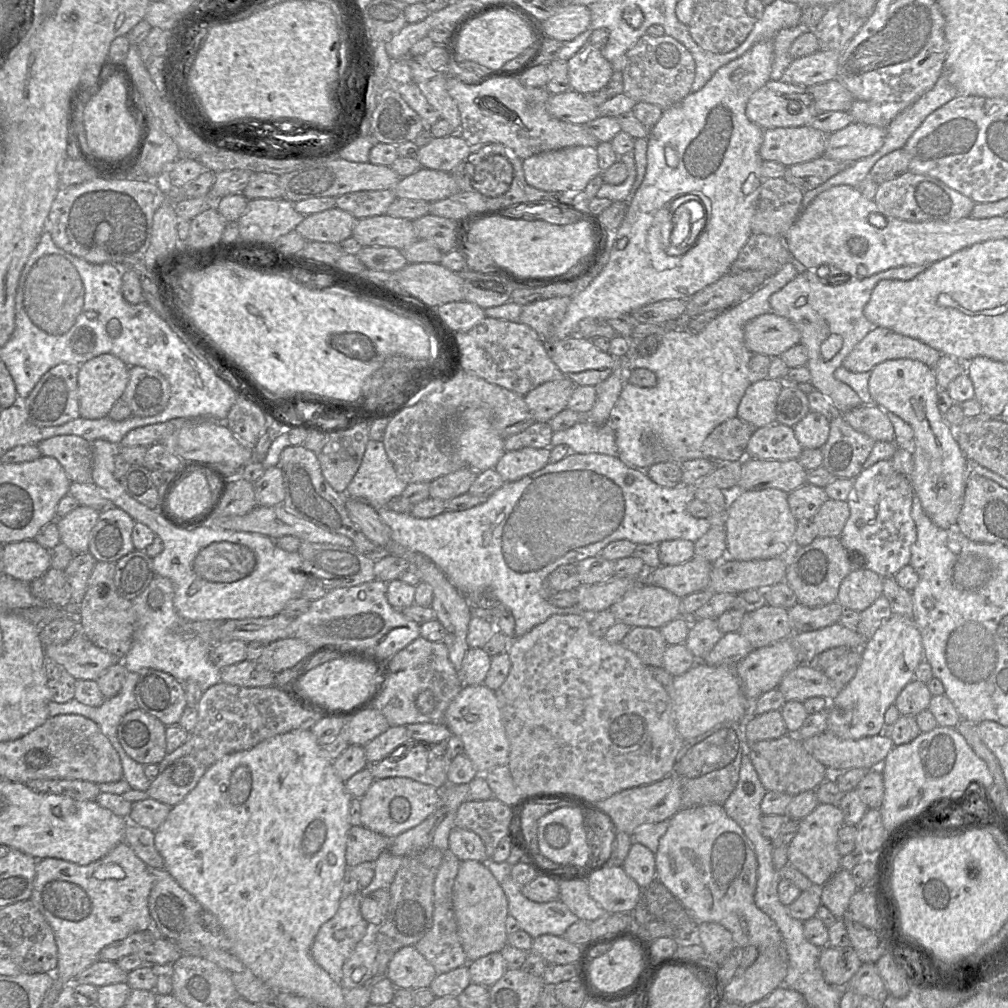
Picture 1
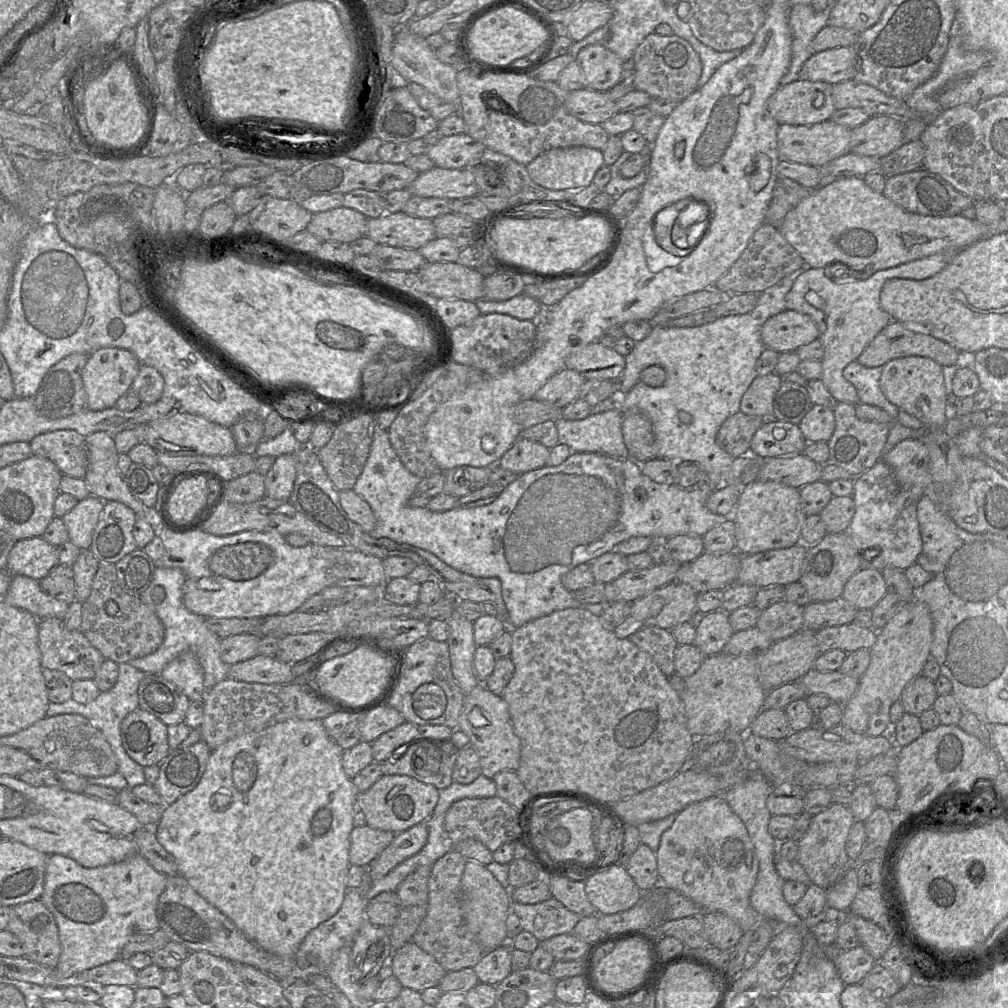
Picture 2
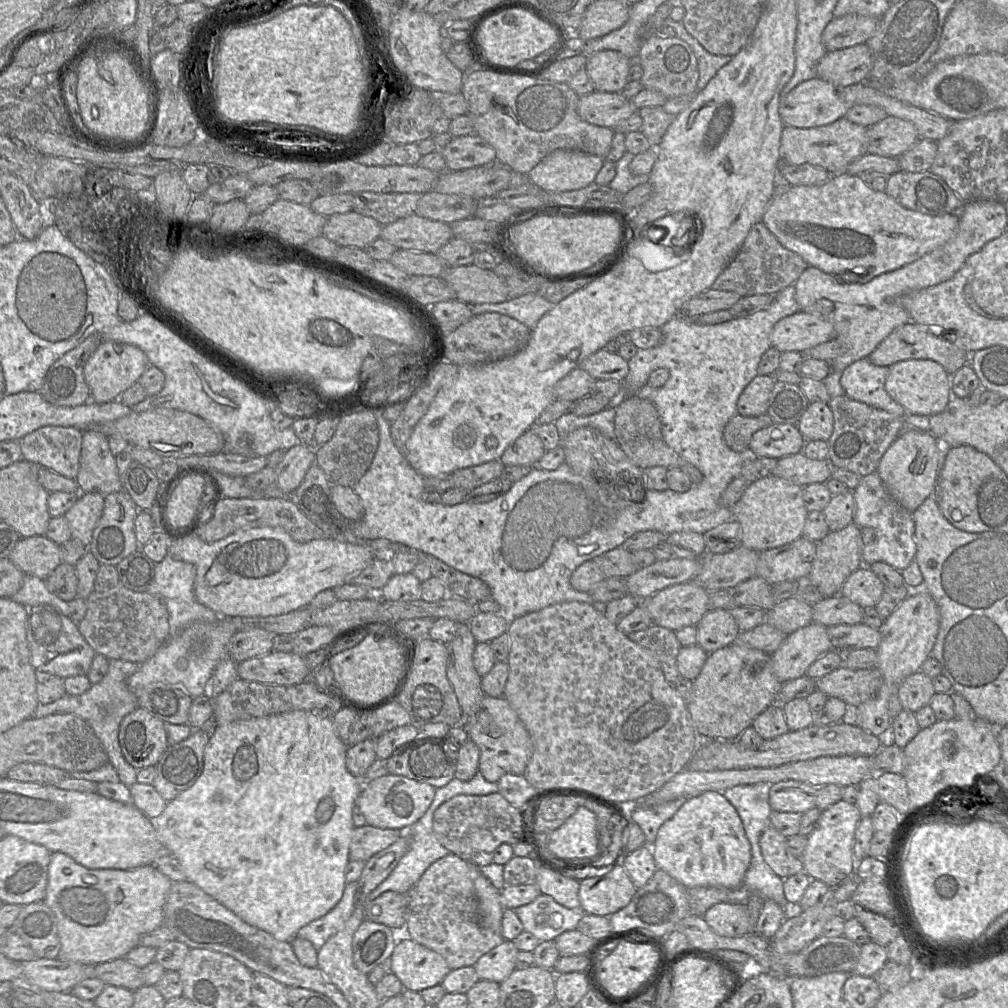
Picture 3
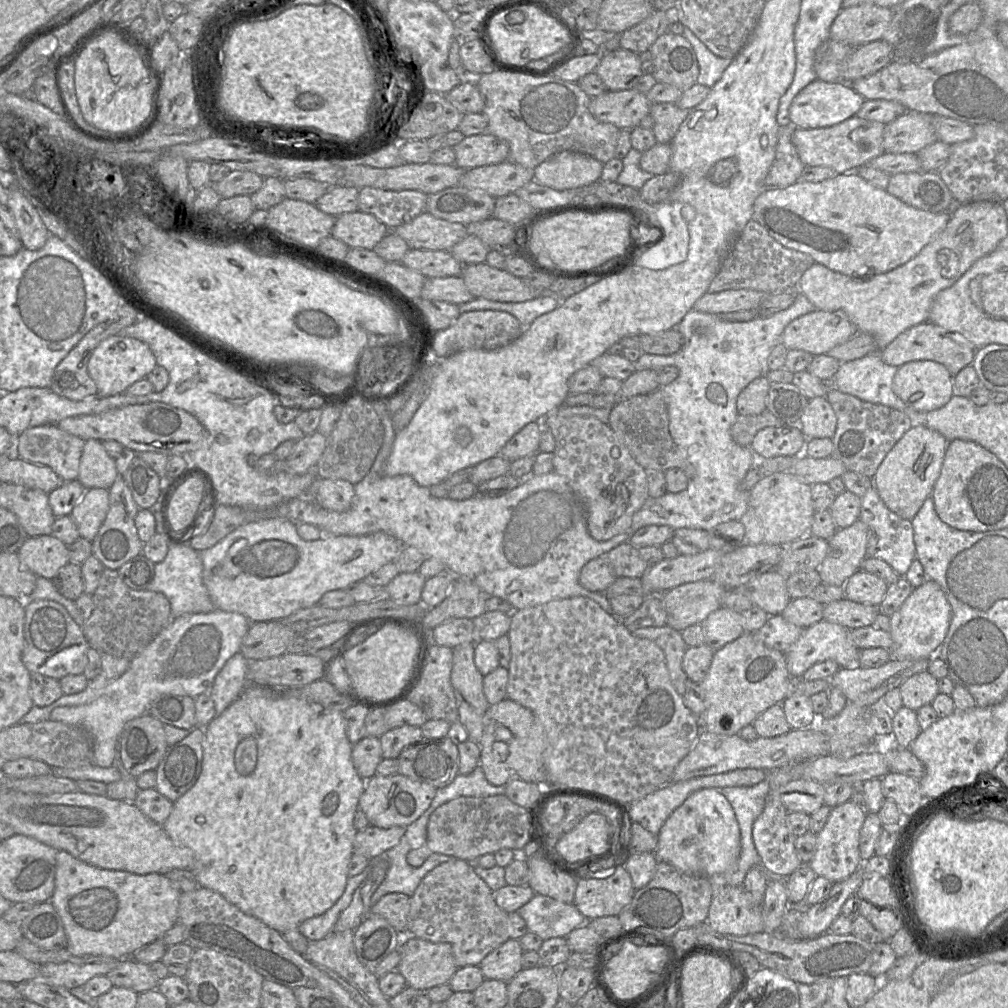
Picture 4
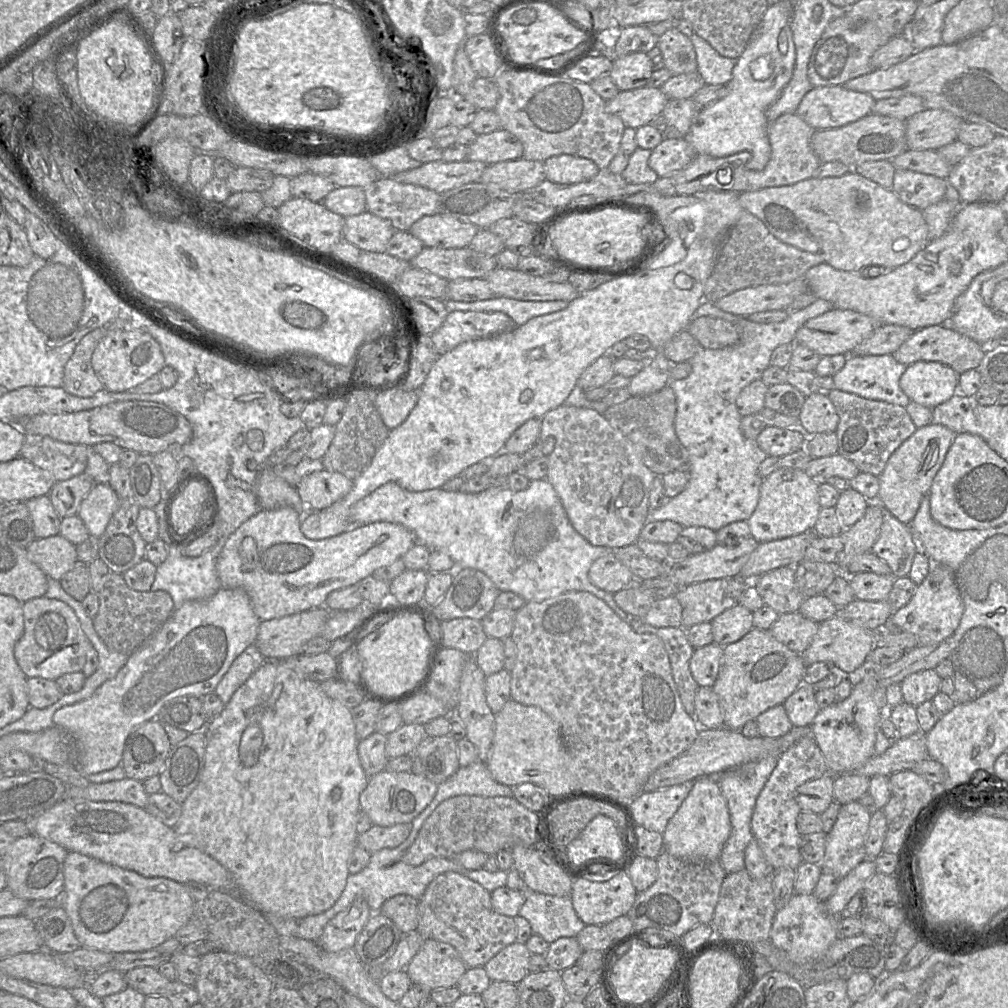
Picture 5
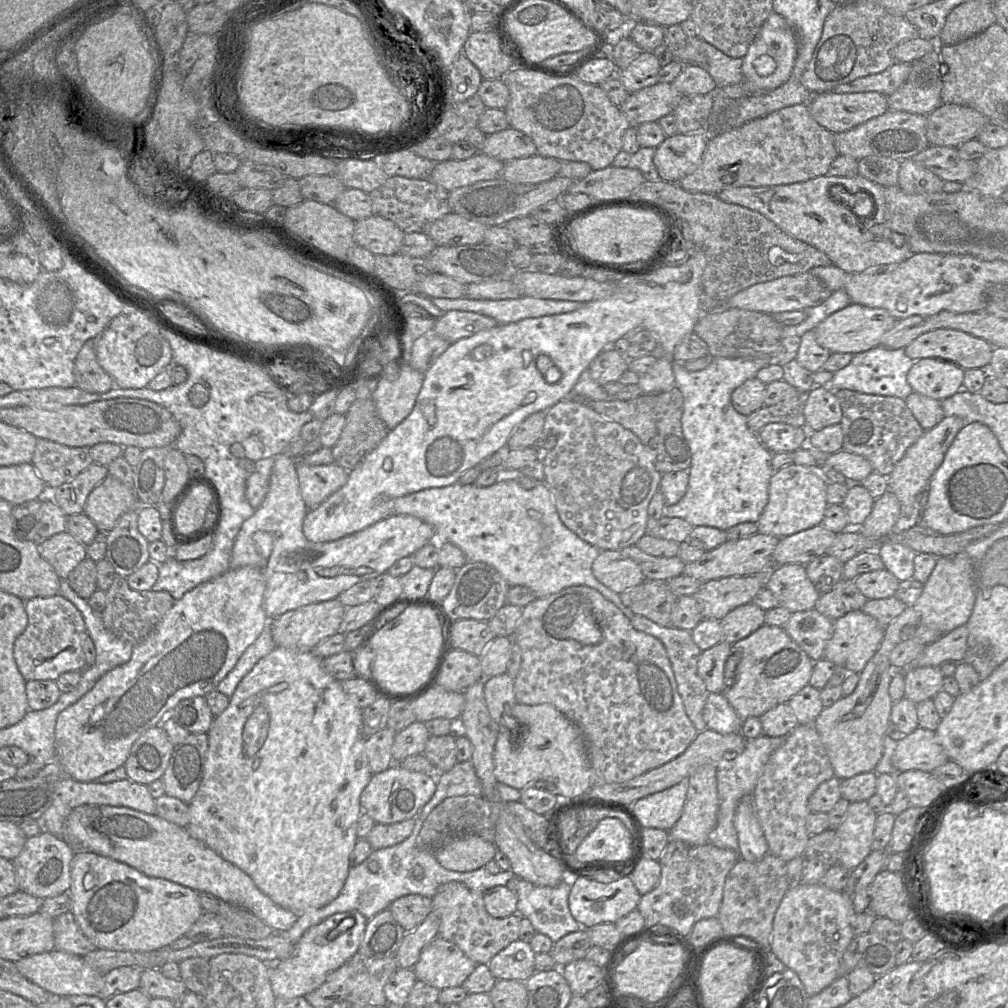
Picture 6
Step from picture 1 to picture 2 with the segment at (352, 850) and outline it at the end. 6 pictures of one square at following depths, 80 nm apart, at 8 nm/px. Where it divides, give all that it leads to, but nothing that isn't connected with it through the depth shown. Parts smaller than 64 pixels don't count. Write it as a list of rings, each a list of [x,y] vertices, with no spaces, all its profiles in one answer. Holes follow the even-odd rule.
[[[367,825],[353,827],[350,833],[349,862],[367,868],[392,842],[395,834],[373,829]]]

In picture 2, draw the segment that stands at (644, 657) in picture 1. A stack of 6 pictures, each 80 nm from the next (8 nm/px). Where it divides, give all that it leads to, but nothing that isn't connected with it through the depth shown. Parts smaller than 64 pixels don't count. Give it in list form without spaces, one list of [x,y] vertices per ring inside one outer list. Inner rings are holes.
[[[643,626],[627,638],[647,652],[666,677],[675,673],[674,656],[678,643],[670,630],[658,626]]]

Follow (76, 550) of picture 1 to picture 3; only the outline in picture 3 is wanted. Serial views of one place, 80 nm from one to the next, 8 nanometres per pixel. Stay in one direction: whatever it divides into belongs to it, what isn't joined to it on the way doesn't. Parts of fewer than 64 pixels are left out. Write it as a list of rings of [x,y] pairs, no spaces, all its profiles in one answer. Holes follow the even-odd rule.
[[[97,492],[79,493],[75,504],[63,515],[73,539],[90,545],[93,530],[103,512],[104,499],[105,496]]]

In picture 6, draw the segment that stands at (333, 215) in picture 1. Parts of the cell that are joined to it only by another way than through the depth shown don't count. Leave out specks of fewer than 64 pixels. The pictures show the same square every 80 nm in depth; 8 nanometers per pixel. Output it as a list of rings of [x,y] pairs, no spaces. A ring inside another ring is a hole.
[[[371,215],[355,222],[355,244],[375,255],[393,255],[400,251],[405,232],[393,221]]]

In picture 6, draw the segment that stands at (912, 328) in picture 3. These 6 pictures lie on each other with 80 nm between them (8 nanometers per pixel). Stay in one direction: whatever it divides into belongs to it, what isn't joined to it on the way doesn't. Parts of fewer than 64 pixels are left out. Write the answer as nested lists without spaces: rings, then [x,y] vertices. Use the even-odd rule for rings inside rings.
[[[935,329],[925,332],[904,348],[914,361],[940,359],[964,370],[986,369],[994,347],[982,338],[955,329]]]

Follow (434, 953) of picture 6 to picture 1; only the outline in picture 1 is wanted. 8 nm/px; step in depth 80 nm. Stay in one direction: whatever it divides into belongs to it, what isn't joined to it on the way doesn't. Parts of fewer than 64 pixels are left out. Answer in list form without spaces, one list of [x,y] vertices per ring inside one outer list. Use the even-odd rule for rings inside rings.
[[[414,947],[400,948],[389,961],[386,977],[396,988],[416,991],[428,988],[437,972]]]

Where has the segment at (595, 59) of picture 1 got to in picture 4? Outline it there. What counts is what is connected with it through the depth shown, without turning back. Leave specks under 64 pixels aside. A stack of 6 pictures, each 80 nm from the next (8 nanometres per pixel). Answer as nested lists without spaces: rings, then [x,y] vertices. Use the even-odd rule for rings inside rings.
[[[622,48],[605,52],[594,72],[608,91],[630,90],[643,75],[640,55]]]

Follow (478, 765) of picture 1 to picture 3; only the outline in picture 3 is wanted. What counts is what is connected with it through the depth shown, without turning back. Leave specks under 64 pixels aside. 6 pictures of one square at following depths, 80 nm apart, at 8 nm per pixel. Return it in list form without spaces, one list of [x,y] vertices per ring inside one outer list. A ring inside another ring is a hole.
[[[484,695],[479,710],[472,717],[465,718],[464,723],[469,739],[475,742],[480,749],[479,771],[487,781],[498,782],[505,774],[523,775],[532,755],[532,740],[524,724],[503,696],[490,697]]]

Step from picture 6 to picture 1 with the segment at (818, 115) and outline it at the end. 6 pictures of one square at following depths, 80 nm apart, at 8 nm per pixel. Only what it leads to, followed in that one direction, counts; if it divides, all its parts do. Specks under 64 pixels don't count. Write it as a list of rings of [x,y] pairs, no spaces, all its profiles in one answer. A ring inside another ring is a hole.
[[[770,79],[749,98],[746,106],[748,119],[765,129],[809,126],[819,114],[808,87]]]

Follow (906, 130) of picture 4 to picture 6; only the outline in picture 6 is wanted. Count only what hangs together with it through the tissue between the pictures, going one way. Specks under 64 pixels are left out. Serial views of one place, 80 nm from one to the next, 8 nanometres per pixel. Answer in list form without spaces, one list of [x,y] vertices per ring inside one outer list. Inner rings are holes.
[[[943,104],[927,115],[926,135],[930,146],[958,147],[975,139],[987,123],[987,117],[974,108]]]

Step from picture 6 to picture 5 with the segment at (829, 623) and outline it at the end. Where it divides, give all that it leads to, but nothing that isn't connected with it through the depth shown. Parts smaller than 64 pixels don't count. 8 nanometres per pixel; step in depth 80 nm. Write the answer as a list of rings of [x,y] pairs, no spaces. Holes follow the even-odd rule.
[[[794,612],[780,614],[769,631],[779,642],[800,654],[809,647],[818,627],[819,623]]]

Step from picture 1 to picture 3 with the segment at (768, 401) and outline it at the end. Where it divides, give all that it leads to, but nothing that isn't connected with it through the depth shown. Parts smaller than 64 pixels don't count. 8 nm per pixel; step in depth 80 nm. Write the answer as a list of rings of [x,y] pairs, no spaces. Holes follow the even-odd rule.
[[[757,375],[740,394],[737,401],[738,414],[760,416],[768,410],[771,391],[776,380],[773,375]]]

